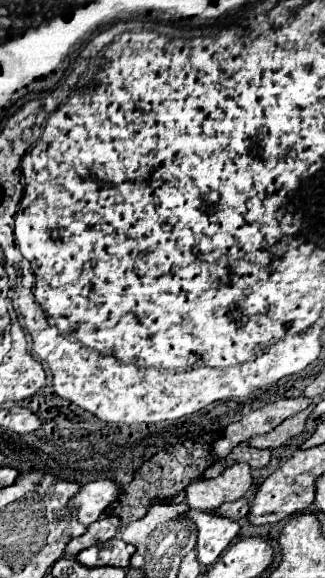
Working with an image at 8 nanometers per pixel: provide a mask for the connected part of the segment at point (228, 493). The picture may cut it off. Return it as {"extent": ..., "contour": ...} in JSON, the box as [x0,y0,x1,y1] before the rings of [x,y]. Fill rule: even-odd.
{"extent":[186,464,252,510],"contour":[[[234,464],[218,478],[198,480],[186,488],[186,502],[190,508],[216,510],[224,502],[244,498],[252,488],[252,472],[248,464]]]}

